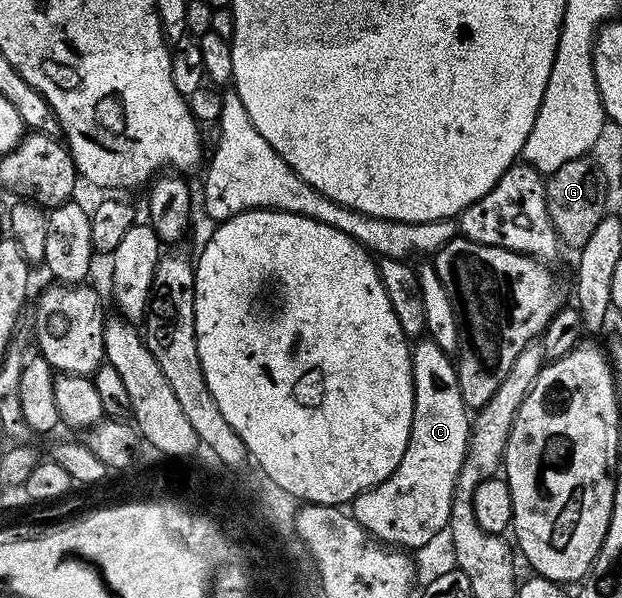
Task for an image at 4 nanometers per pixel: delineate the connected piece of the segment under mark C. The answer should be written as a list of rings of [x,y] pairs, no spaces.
[[[420,340],[412,346],[412,379],[412,431],[406,452],[389,478],[350,503],[351,516],[376,541],[408,552],[415,552],[447,527],[470,433],[470,407],[462,400],[455,361],[438,344]]]

